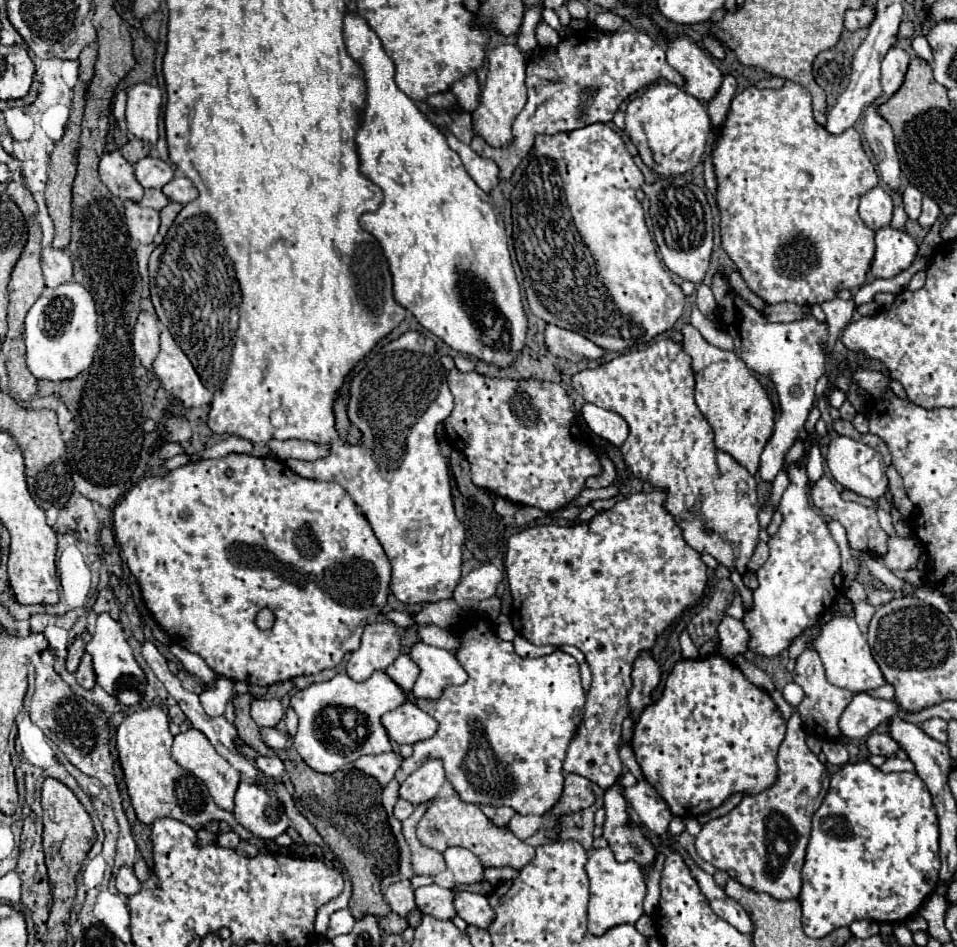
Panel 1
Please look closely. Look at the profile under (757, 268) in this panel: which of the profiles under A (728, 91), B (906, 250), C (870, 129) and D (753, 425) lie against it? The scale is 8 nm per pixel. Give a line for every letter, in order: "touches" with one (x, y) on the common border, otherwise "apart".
A: touches (730, 108)
B: touches (874, 251)
C: touches (869, 153)
D: apart

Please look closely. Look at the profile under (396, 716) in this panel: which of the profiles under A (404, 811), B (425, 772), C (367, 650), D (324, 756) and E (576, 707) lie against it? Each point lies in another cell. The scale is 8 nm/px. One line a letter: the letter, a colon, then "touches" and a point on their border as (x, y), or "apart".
A: apart
B: apart
C: apart
D: touches (384, 714)
E: touches (432, 717)

